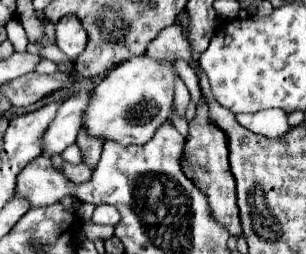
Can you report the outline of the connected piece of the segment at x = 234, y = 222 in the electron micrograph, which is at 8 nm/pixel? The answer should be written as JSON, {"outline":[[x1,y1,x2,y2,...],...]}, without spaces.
{"outline":[[200,100,196,108,194,120,188,122,188,138,184,144,184,156,180,158,180,166,184,168,184,174,208,196,208,206,212,208,212,218,218,224,224,224,228,228,230,236,240,236,240,218,238,218,238,204,236,204,236,182,232,180,230,164,228,164,228,138,220,128,216,128,208,120,208,104,206,100]]}

